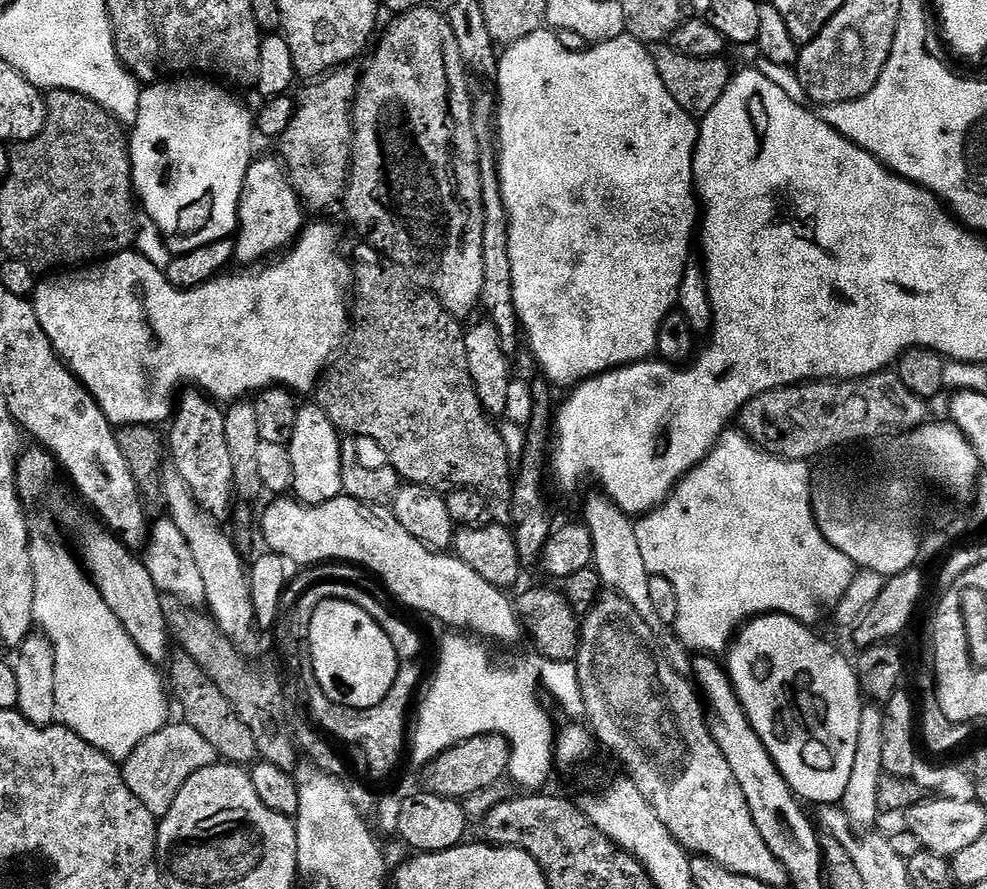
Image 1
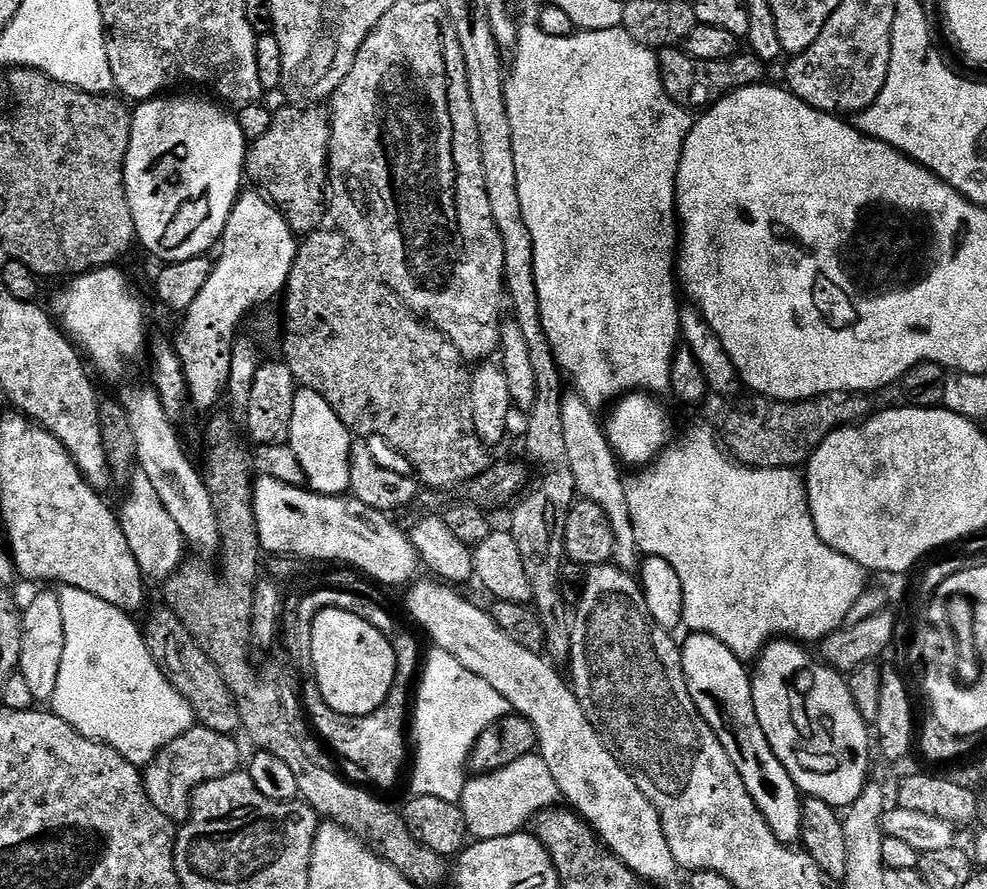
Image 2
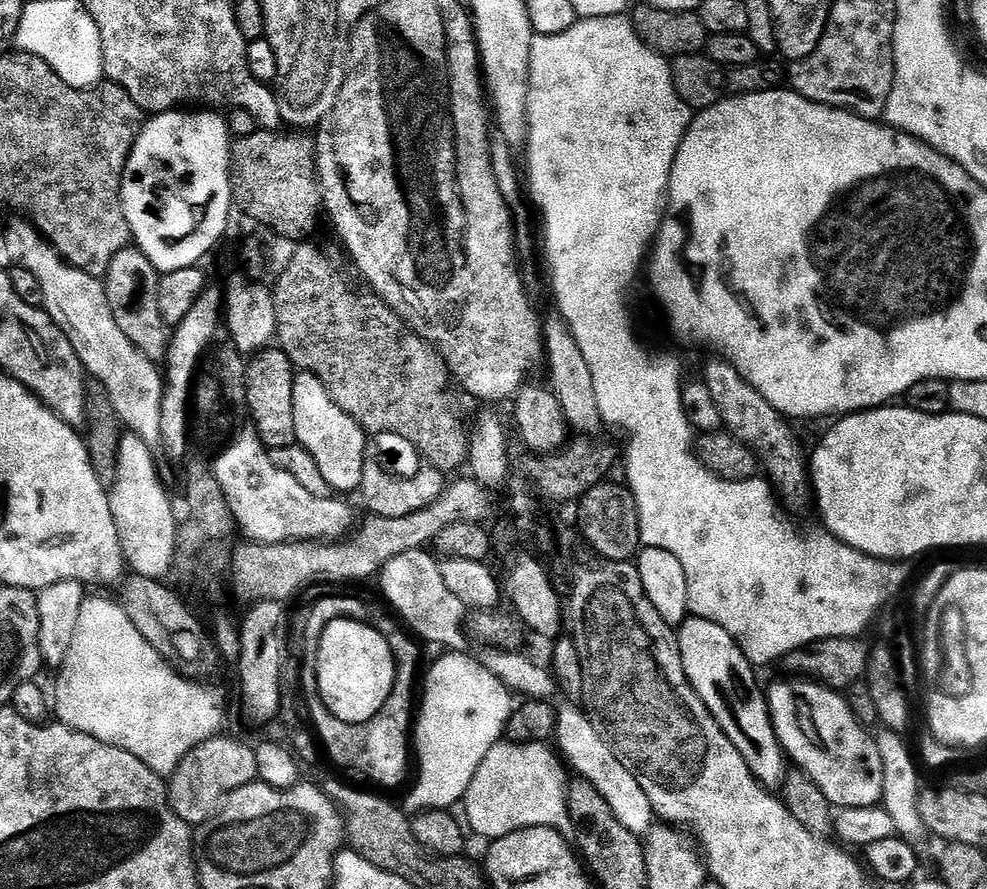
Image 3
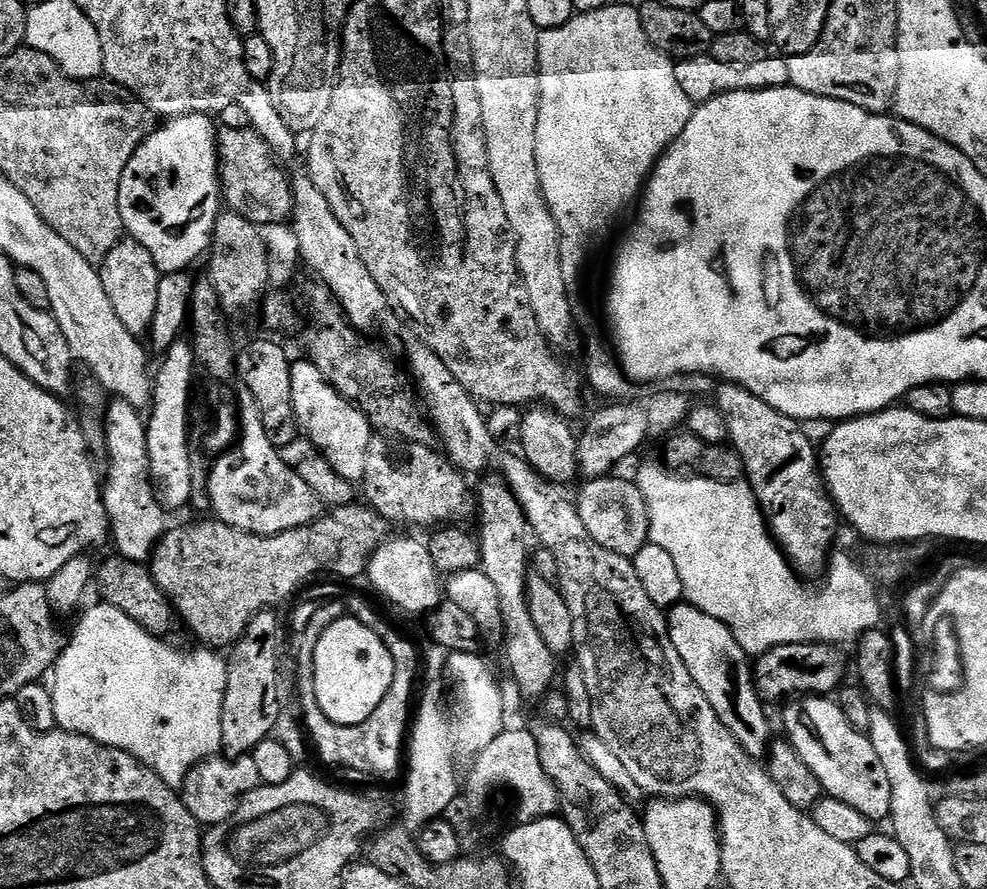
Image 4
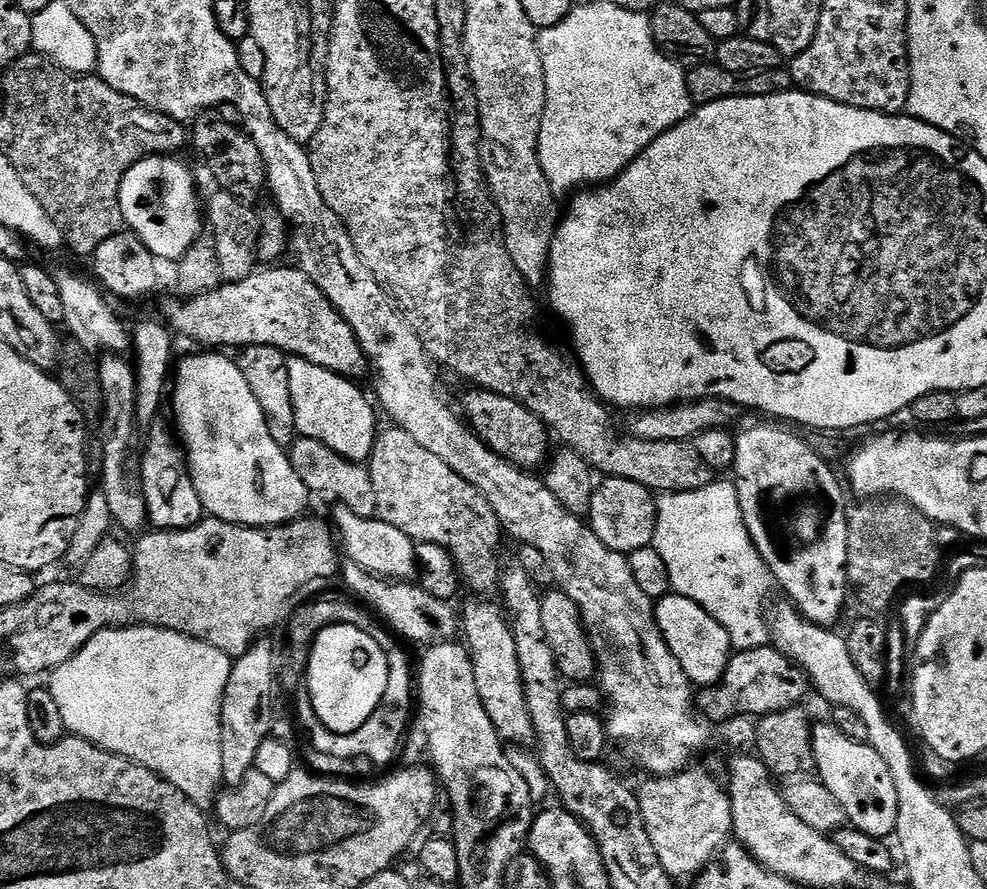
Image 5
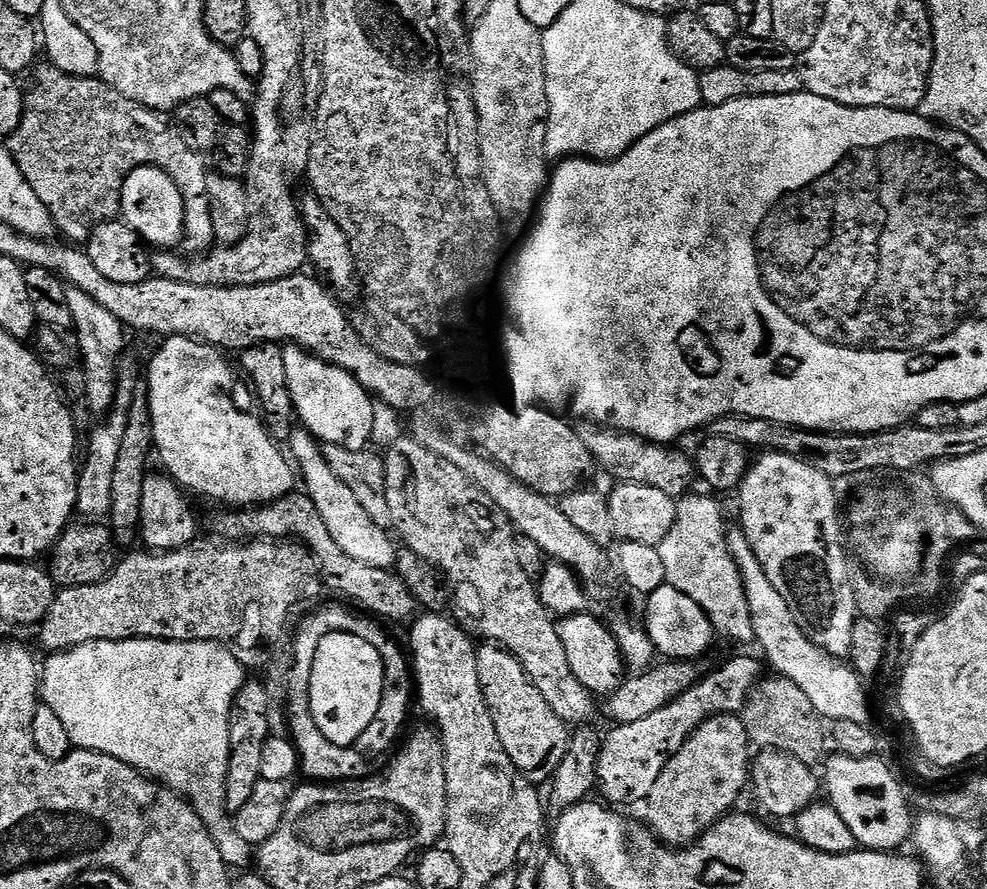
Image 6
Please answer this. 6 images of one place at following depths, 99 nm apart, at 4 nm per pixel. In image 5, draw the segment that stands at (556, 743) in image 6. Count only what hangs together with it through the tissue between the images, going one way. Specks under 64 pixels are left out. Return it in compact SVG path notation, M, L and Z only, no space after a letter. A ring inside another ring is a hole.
M472 598L464 612L462 608L462 640L474 666L474 686L478 686L478 698L482 698L482 706L486 714L490 714L490 722L494 722L500 739L512 746L528 746L528 743L531 745L535 741L536 730L526 706L522 670L518 666L518 646L514 646L512 626L505 613L499 607L496 609L494 605L487 604L488 602L484 598Z

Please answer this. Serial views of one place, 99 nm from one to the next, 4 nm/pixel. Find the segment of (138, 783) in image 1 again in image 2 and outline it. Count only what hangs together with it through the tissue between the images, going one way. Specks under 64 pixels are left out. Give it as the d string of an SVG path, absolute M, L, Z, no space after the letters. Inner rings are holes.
M194 726L186 734L174 738L143 769L144 789L154 806L173 822L187 820L192 811L192 795L198 786L214 778L226 778L241 771L240 748L227 732L215 732L203 726Z

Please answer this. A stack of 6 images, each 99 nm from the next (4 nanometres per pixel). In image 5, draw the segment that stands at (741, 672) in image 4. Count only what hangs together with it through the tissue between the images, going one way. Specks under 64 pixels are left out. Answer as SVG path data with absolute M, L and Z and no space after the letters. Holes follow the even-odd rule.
M669 594L655 601L656 621L660 627L660 633L664 635L666 646L678 658L682 670L689 680L696 686L711 686L724 677L728 663L732 661L734 649L730 642L730 634L698 606L698 602L690 602L690 598Z

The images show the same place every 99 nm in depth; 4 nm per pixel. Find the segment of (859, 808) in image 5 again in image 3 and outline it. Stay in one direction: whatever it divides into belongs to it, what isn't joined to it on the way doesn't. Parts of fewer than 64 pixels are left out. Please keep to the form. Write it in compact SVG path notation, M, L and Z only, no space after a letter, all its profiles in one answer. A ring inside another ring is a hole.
M792 678L796 680L780 680L777 684L767 685L766 695L768 697L768 713L772 715L772 725L776 731L778 742L784 748L784 755L790 761L793 760L795 767L803 772L805 776L809 776L814 783L822 790L822 794L826 794L826 798L837 809L842 808L875 808L884 799L884 787L882 786L882 754L878 754L878 746L876 745L873 733L865 725L857 720L856 715L852 713L852 705L839 691L826 688L823 684L811 678Z

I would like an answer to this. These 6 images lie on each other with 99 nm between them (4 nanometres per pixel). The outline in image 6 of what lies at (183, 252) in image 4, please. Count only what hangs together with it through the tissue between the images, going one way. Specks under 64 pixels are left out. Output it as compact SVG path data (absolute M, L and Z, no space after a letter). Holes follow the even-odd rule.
M139 168L128 175L120 191L120 211L124 223L153 249L172 250L184 239L182 194L178 194L178 186L174 186L172 179L160 168Z

